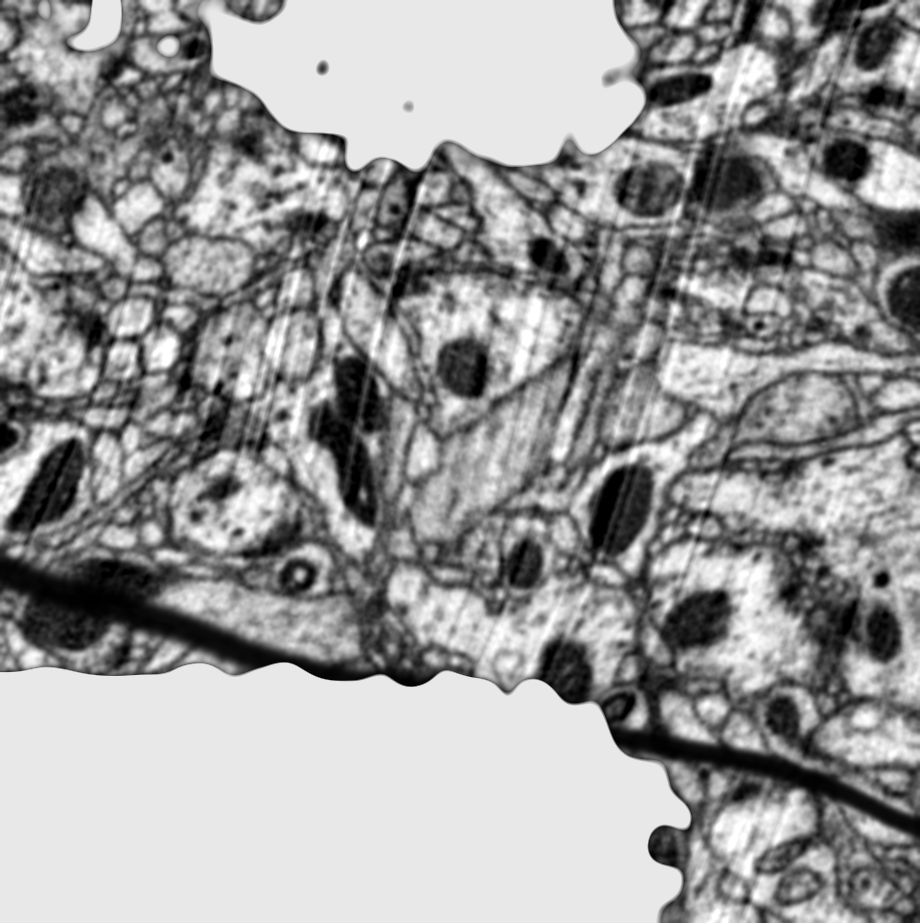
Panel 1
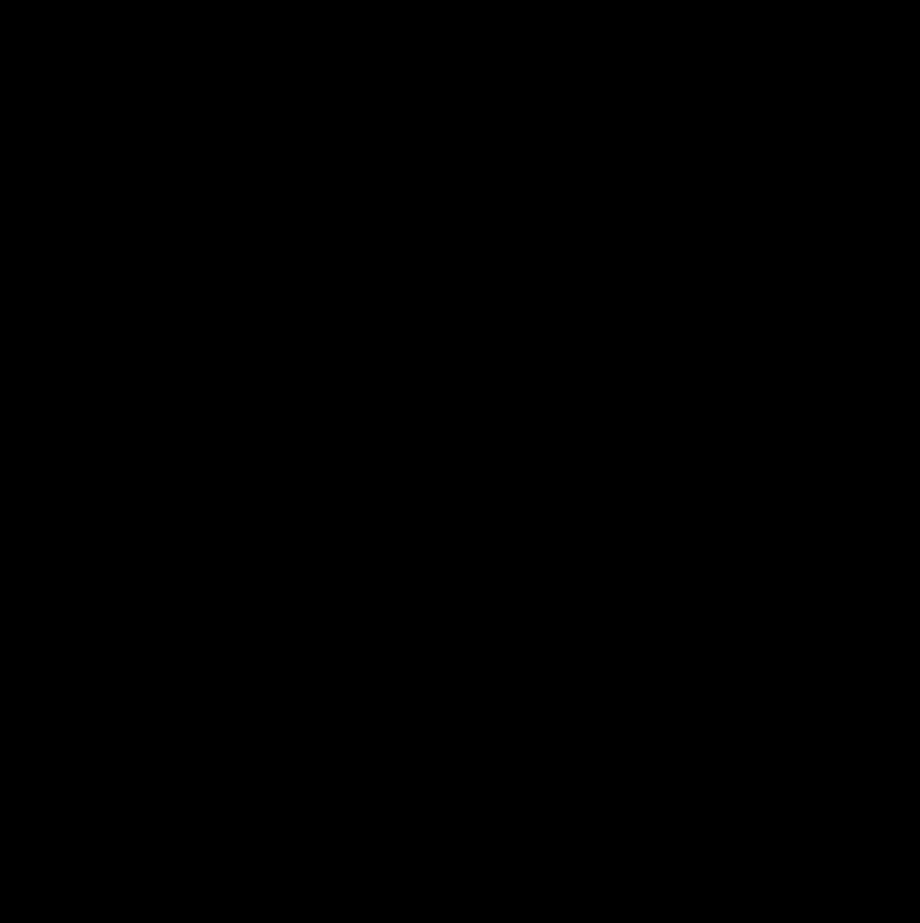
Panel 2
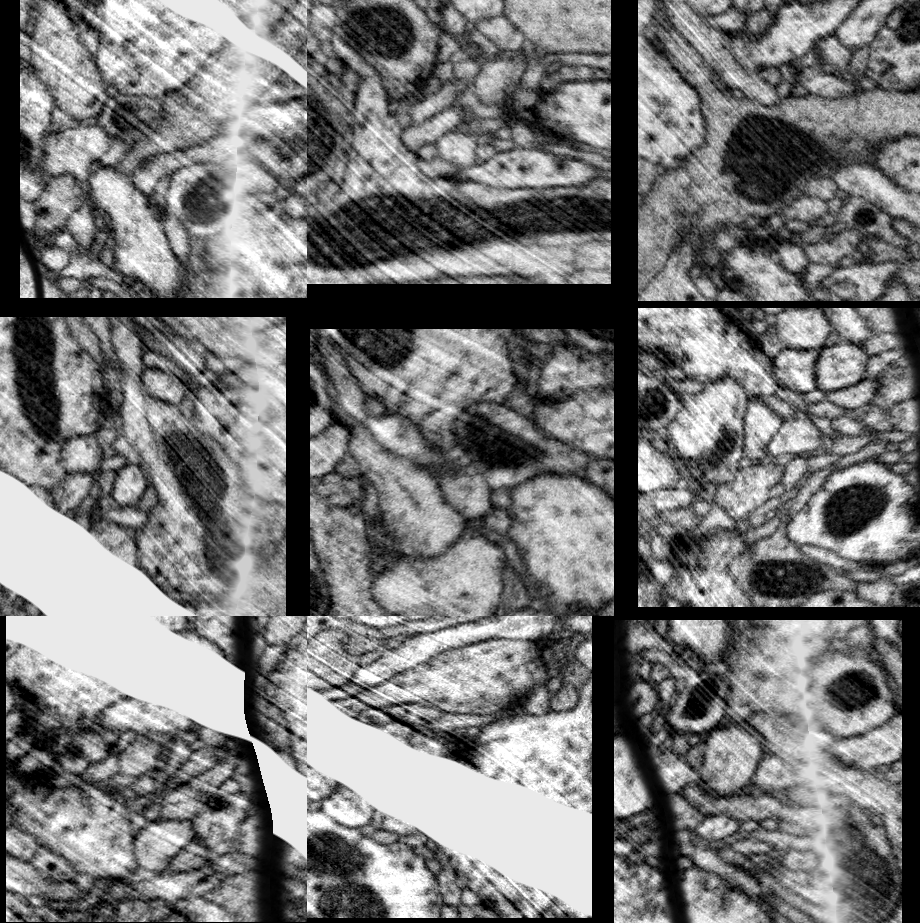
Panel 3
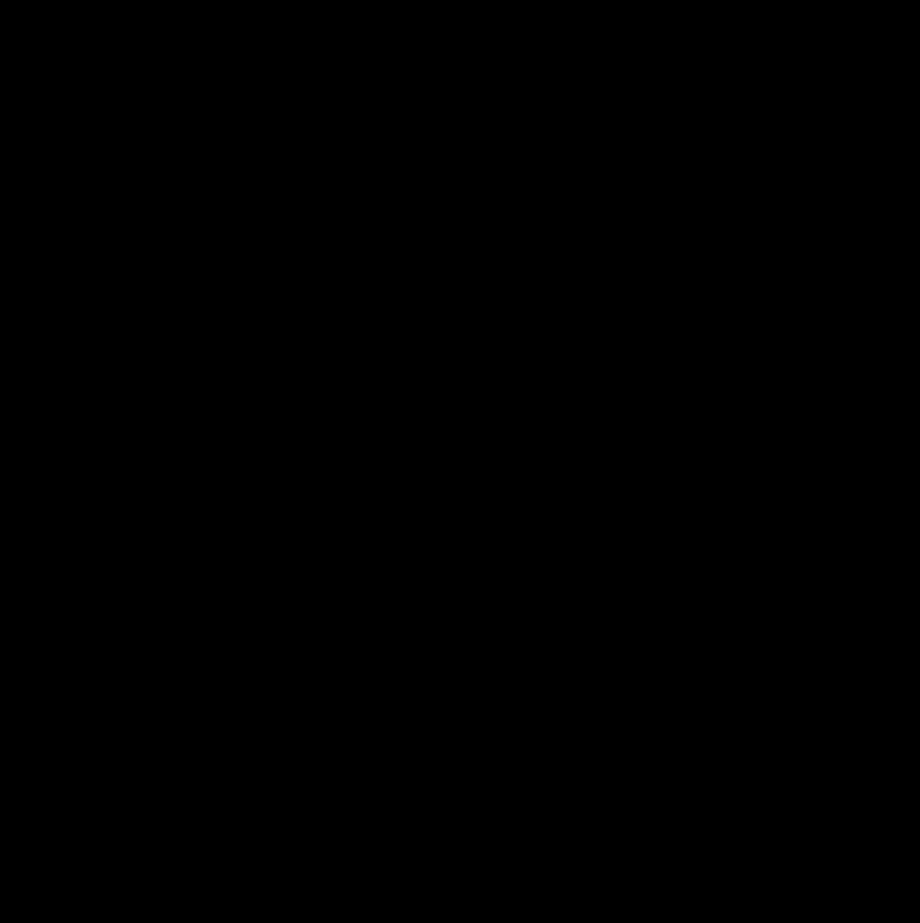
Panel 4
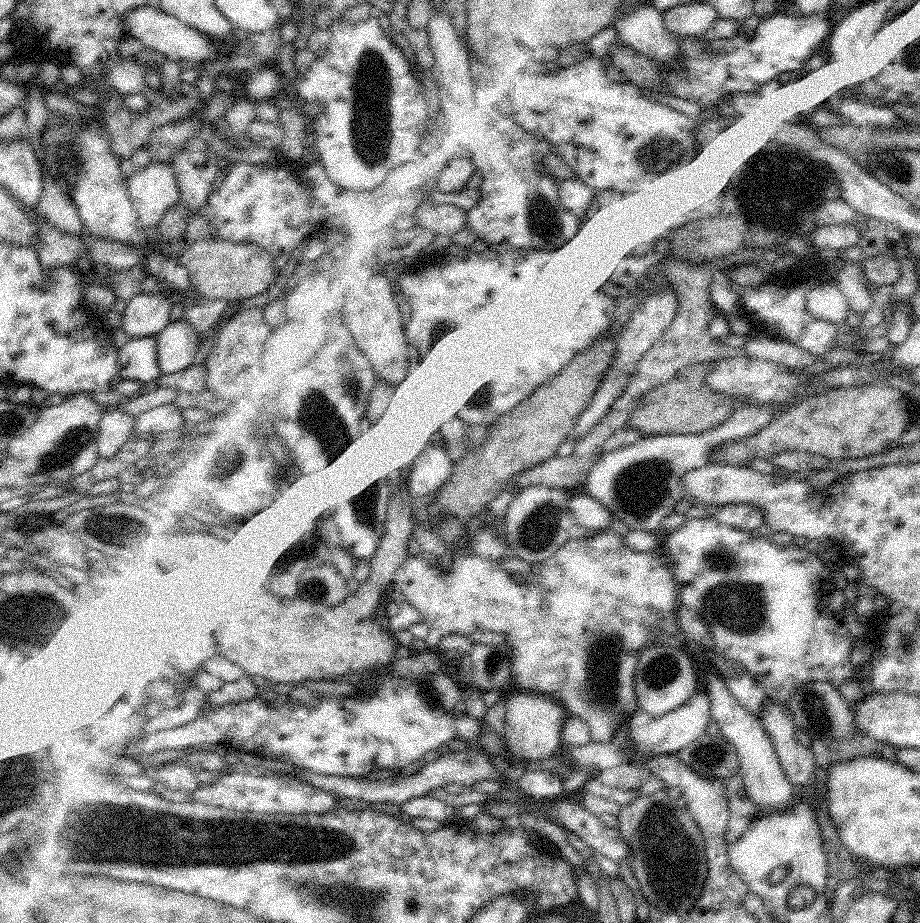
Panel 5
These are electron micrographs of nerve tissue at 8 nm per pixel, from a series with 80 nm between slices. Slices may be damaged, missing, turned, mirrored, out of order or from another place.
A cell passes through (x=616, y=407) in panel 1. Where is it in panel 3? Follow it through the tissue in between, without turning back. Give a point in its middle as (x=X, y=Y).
(x=319, y=666)

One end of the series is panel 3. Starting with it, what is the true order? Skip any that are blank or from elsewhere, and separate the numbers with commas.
3, 5, 1

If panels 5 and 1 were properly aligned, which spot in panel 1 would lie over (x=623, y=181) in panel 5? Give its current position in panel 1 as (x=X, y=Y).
(x=618, y=215)

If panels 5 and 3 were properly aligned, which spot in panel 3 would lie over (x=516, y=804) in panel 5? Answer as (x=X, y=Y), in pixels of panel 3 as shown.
(x=699, y=850)

